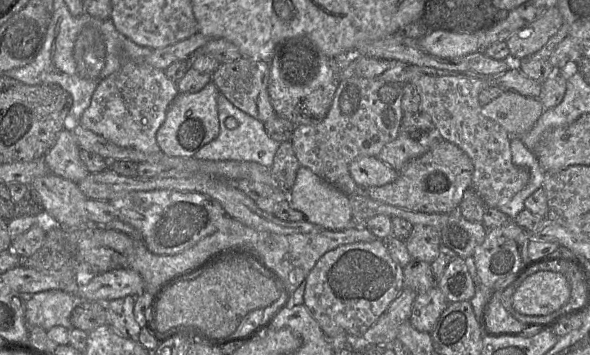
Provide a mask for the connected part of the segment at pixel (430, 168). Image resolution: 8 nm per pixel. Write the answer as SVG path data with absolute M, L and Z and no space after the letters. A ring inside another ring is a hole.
M440 140L422 156L408 162L397 179L389 184L370 187L363 192L370 198L422 213L451 213L458 209L464 192L471 186L474 165L455 144Z

